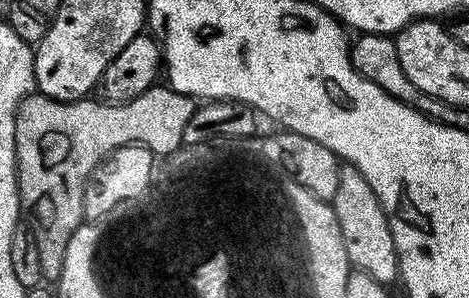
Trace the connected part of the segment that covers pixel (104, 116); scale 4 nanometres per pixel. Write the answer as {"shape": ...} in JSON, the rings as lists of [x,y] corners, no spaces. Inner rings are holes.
{"shape":[[[153,86],[138,98],[125,104],[105,102],[97,98],[78,100],[55,100],[49,96],[29,94],[16,111],[16,181],[20,191],[20,207],[31,221],[32,233],[38,242],[38,259],[42,262],[44,280],[59,281],[62,262],[66,262],[66,246],[78,231],[84,219],[84,187],[91,180],[92,172],[110,153],[127,144],[140,144],[157,157],[164,157],[178,150],[184,144],[186,122],[194,118],[198,107],[193,97],[176,92],[170,86]]]}

